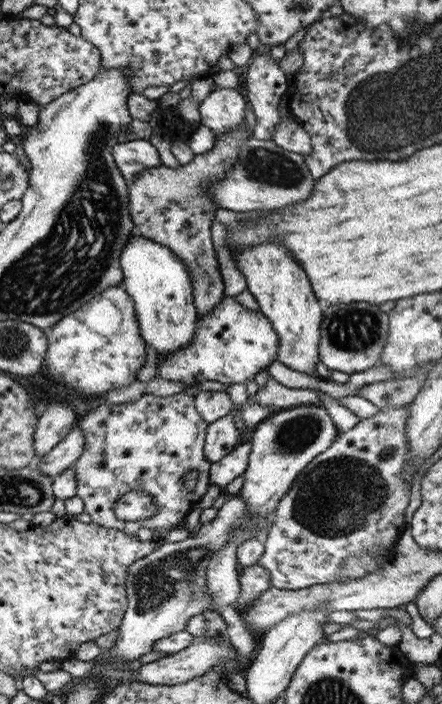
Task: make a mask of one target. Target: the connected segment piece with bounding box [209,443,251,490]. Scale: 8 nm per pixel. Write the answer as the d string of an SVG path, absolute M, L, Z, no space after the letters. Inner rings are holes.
M239 443L223 459L210 464L209 484L215 484L222 490L237 476L242 475L247 467L248 455L250 452L249 443Z

